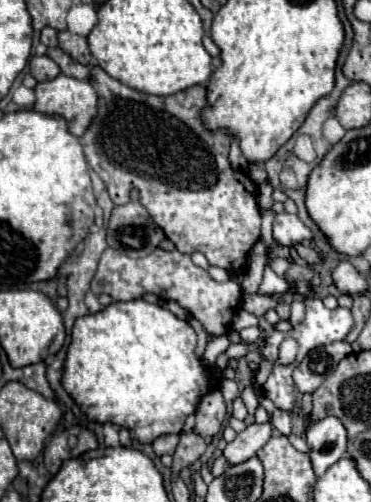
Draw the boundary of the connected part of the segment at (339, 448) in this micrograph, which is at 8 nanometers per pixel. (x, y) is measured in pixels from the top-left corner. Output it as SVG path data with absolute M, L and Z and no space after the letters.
M325 417L309 427L307 445L311 465L317 477L321 477L337 459L347 453L347 431L337 417Z

